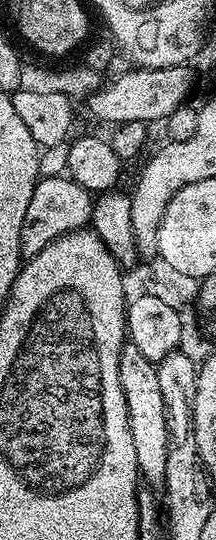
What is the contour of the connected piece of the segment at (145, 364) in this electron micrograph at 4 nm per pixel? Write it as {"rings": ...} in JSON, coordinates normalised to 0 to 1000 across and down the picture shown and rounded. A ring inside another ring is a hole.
{"rings":[[[593,635],[565,639],[551,657],[551,717],[569,717],[569,739],[588,739],[588,769],[606,813],[625,820],[639,878],[685,900],[759,900],[773,880],[773,769],[755,754],[755,724],[736,719],[727,670],[681,665],[644,643]]]}

